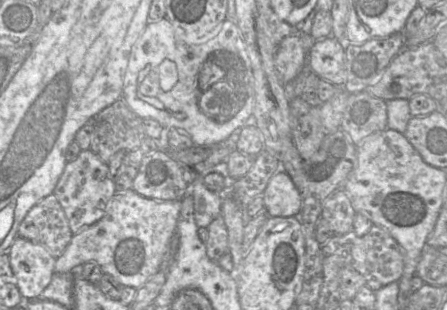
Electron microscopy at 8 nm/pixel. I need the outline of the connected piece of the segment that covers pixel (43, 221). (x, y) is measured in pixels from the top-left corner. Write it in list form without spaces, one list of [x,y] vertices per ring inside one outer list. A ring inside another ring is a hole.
[[[54,193],[36,203],[19,225],[18,236],[43,245],[58,258],[73,233],[64,210]]]

